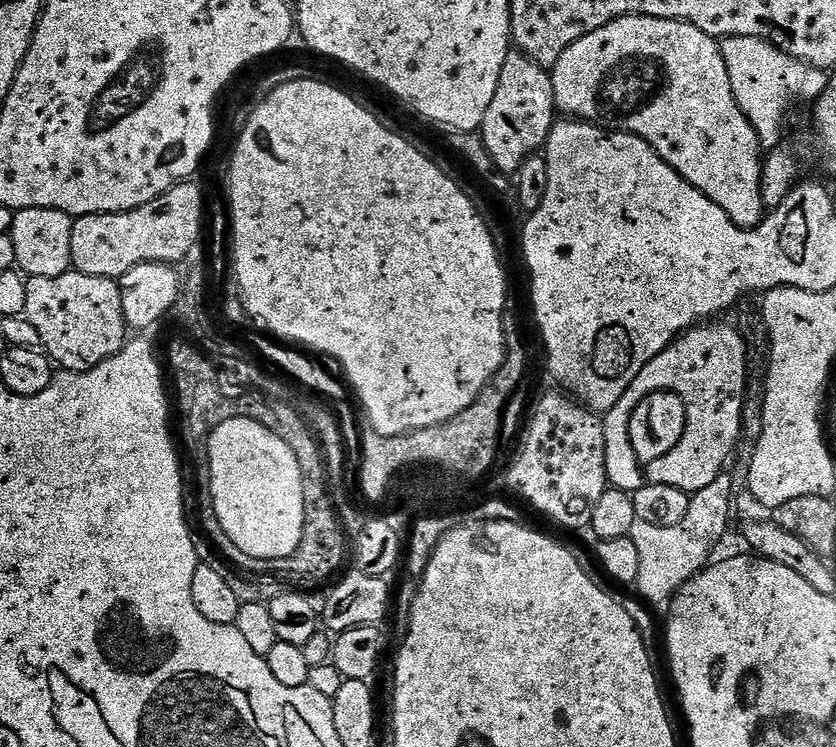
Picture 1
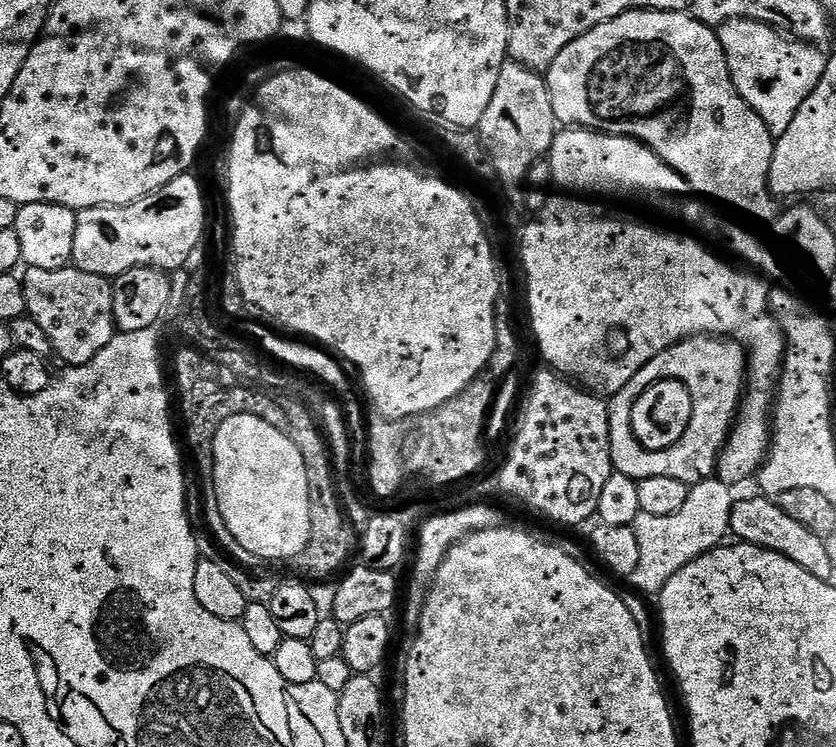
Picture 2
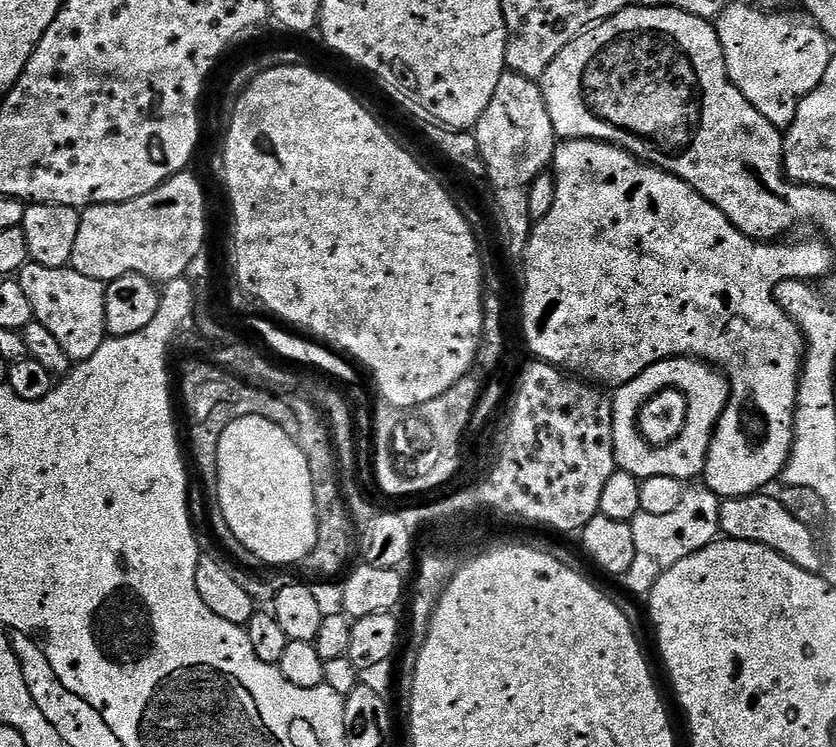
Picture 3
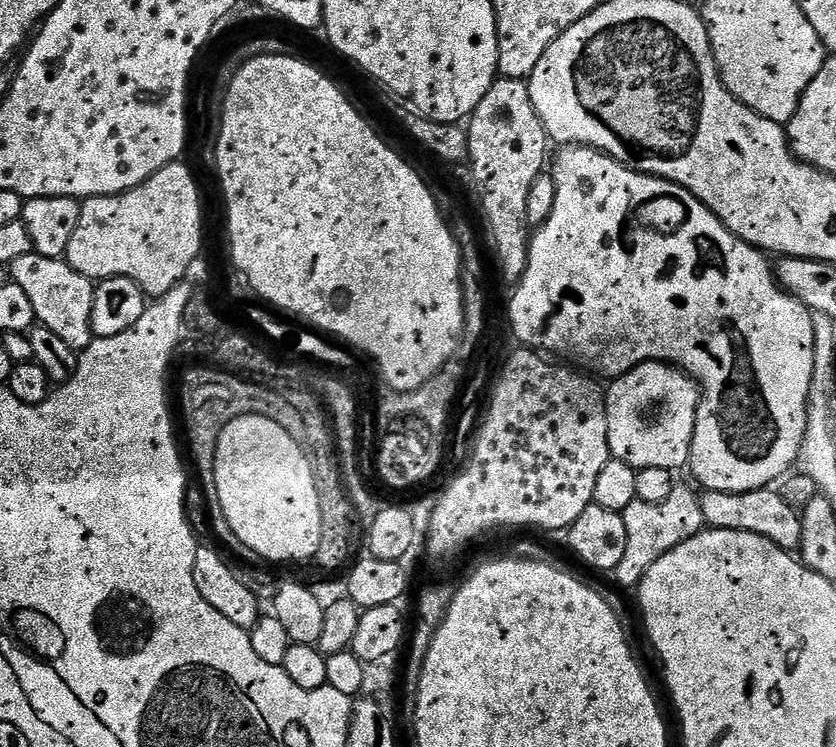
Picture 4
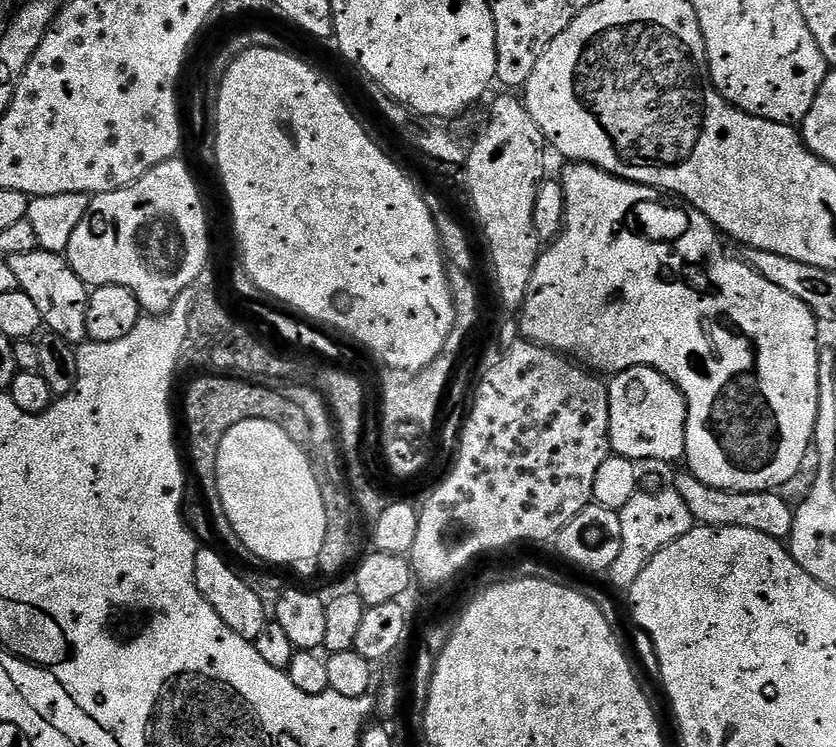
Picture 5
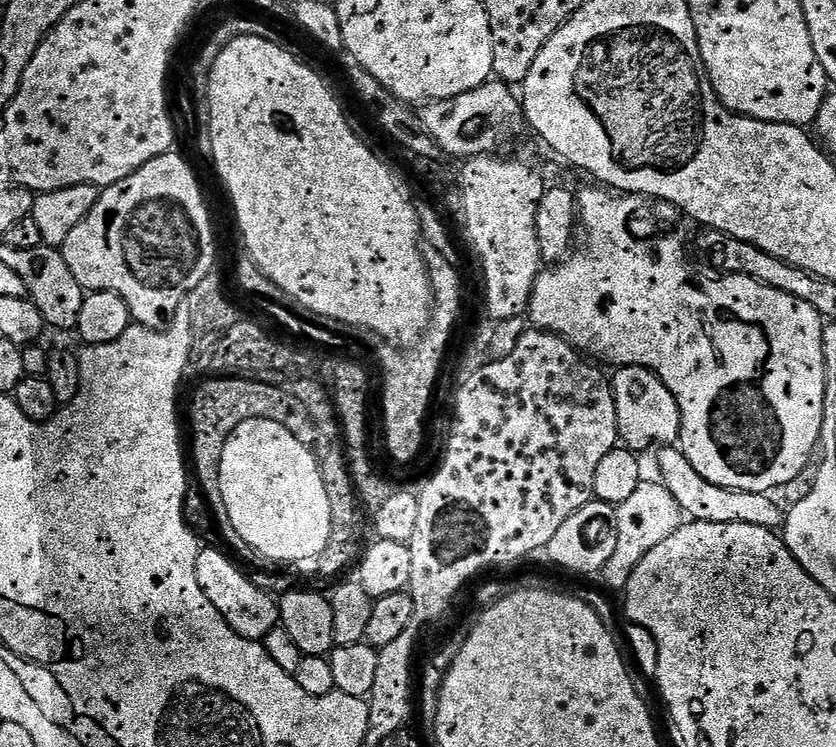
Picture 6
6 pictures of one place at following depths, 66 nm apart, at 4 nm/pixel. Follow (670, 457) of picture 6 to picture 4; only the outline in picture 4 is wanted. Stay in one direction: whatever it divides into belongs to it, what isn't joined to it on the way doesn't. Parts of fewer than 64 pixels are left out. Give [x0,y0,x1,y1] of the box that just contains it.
[700,487,802,550]

